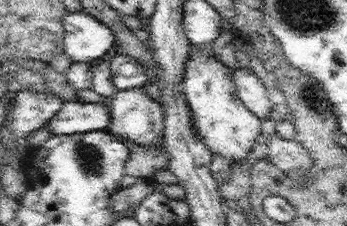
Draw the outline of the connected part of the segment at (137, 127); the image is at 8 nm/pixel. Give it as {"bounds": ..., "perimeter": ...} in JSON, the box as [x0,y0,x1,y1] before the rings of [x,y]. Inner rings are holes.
{"bounds":[108,86,167,147],"perimeter":[[[145,86],[119,91],[110,107],[113,118],[108,130],[115,135],[126,136],[144,147],[154,147],[165,138],[167,110],[160,100],[155,100],[146,92]]]}

